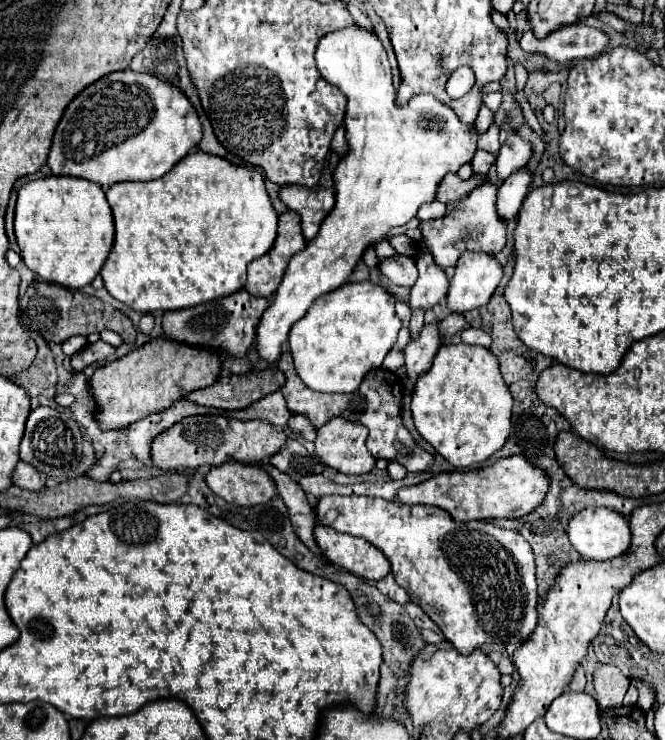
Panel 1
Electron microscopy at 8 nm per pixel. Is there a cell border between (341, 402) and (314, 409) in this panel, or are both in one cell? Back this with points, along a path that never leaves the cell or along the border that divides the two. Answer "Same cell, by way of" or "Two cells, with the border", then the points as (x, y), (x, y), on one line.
Same cell, by way of (326, 399)

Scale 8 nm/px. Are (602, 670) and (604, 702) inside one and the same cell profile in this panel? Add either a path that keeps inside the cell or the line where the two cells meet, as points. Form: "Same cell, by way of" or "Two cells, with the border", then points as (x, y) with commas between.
Same cell, by way of (608, 686)

